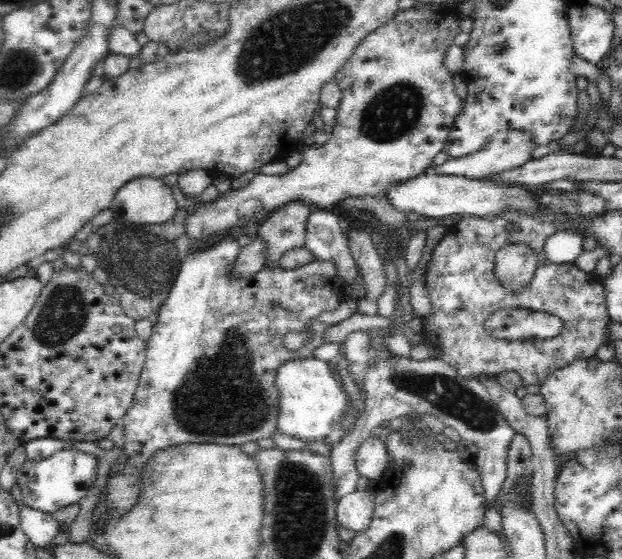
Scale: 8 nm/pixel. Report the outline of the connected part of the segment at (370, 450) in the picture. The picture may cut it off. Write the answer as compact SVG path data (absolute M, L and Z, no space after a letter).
M375 437L366 438L355 456L357 475L380 479L389 465L386 445Z

